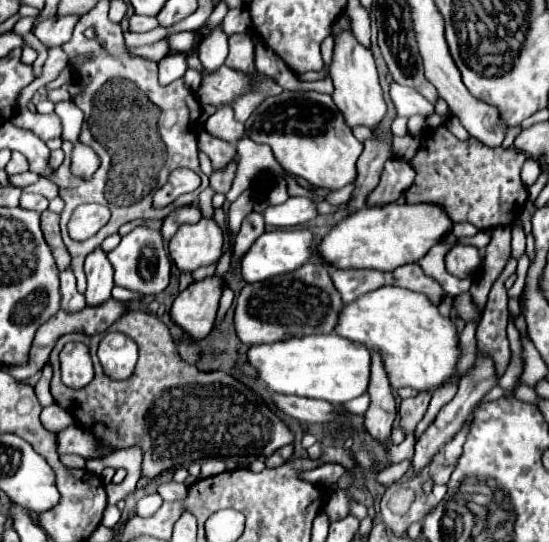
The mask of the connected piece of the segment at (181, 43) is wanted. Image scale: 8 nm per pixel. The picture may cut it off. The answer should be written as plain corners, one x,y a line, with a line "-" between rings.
174,33
170,35
170,49
172,51
186,51
194,45
194,33

